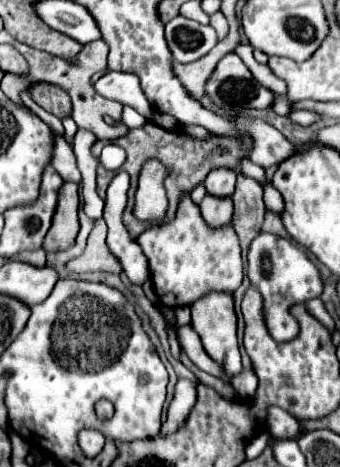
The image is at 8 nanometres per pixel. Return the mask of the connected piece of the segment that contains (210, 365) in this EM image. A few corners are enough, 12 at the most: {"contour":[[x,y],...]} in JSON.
{"contour":[[190,325],[178,327],[178,341],[188,359],[218,377],[220,367],[206,357],[198,333]]}

